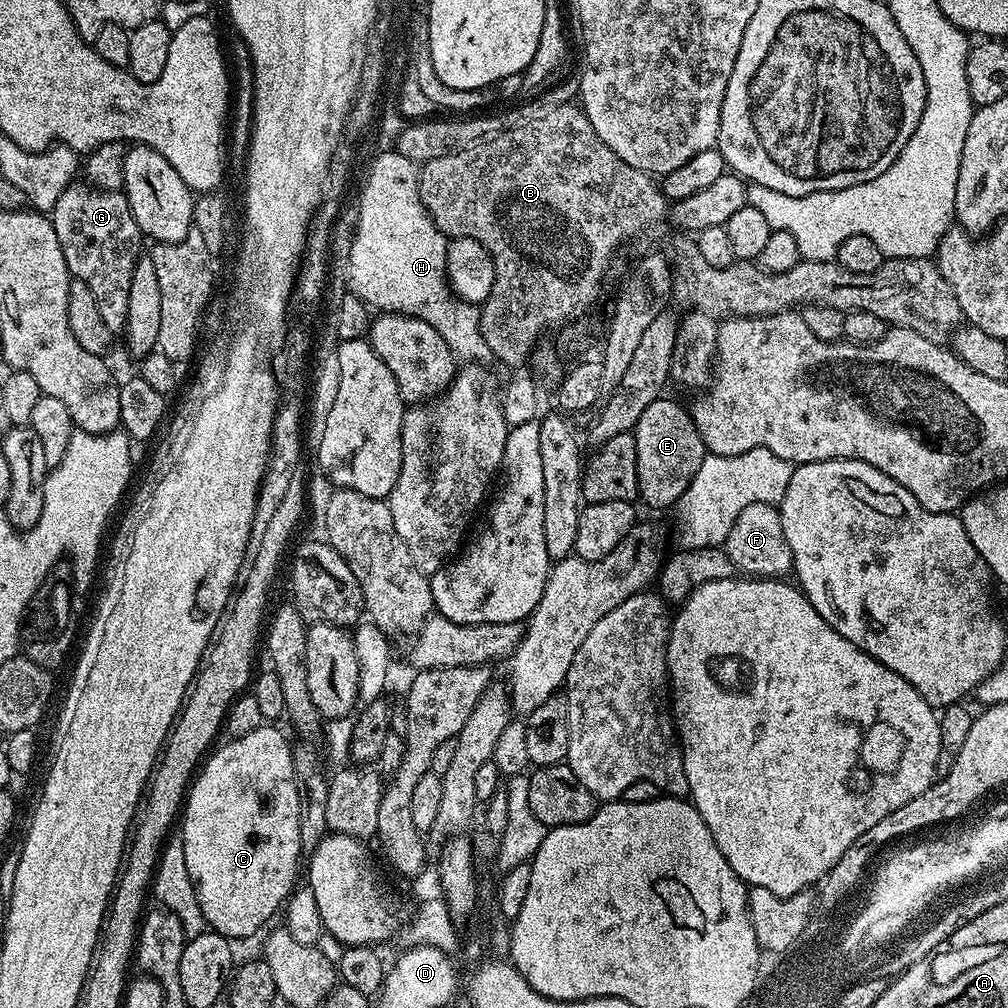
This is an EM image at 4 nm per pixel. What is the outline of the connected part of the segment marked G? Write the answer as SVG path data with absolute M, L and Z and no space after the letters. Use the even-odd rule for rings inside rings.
M73 182L62 190L58 202L54 202L50 219L69 273L90 286L98 311L113 334L123 333L126 302L130 302L130 282L142 252L142 233L138 222L134 222L130 202L123 191L103 192L87 182Z

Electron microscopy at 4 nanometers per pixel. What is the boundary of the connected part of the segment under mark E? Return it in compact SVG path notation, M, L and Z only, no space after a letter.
M661 398L642 410L634 429L638 452L638 496L652 508L668 508L677 503L690 486L698 466L702 466L706 449L687 407Z

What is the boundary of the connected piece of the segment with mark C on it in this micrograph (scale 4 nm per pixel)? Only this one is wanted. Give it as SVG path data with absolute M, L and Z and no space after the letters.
M261 726L246 734L246 738L229 739L227 743L220 749L217 747L203 761L191 781L182 809L182 837L190 882L207 927L239 942L243 936L254 935L276 911L279 913L294 891L296 863L302 860L298 830L300 803L292 765L292 744L276 726Z

